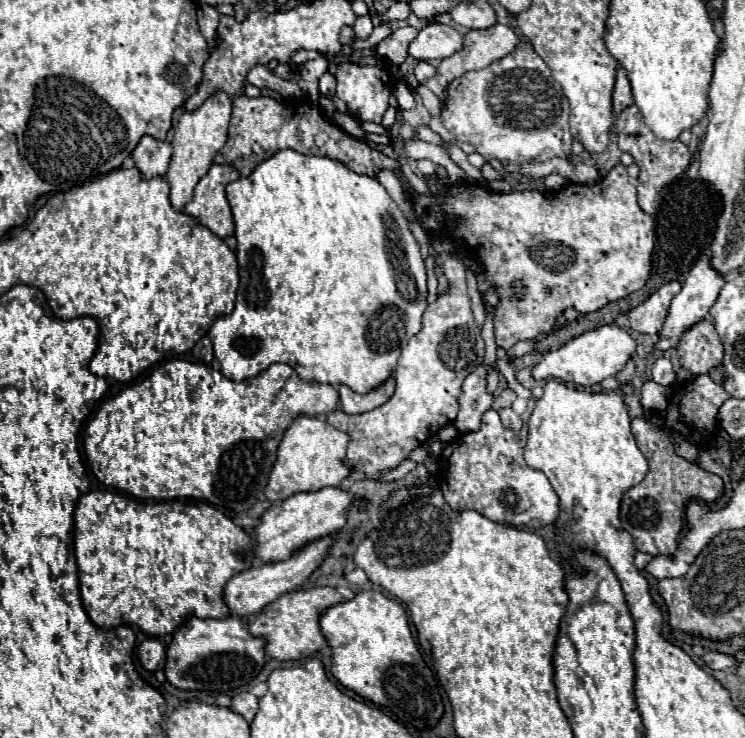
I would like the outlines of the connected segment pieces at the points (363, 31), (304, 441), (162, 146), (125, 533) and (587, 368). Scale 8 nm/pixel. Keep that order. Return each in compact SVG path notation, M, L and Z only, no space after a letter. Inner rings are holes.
M365 15L365 17L357 17L357 23L355 23L353 31L355 31L355 37L357 37L357 39L361 39L361 41L367 39L367 37L373 33L371 17L369 17L369 15Z
M297 417L285 431L277 451L277 461L271 469L265 497L269 501L283 501L299 491L319 491L323 487L341 487L351 469L345 465L349 435L329 425L323 417Z
M143 135L139 145L133 151L133 159L135 159L135 167L141 171L141 175L145 179L155 177L155 175L165 175L169 161L173 155L173 147L171 143L159 141L155 137Z
M91 491L83 497L79 497L77 507L75 507L75 557L77 557L77 567L79 567L79 589L81 589L83 609L87 611L89 619L101 629L115 629L119 625L129 625L129 627L139 627L149 637L169 635L181 623L189 621L191 617L225 619L229 615L229 609L223 603L223 587L233 575L237 575L237 573L241 573L249 567L251 561L237 557L237 553L247 549L251 543L253 543L253 539L241 527L237 527L221 511L217 511L215 507L211 507L205 501L199 501L199 499L171 499L171 503L169 501L145 503L145 501L139 501L139 499L135 501L127 495L117 495L117 493L111 493L111 491Z
M603 325L599 329L587 331L575 339L571 339L569 343L565 343L563 347L549 351L543 355L543 361L539 365L533 367L533 377L535 379L561 379L561 381L569 381L581 387L591 387L601 383L605 377L613 377L617 375L625 363L633 357L635 353L635 339L621 327L617 325Z

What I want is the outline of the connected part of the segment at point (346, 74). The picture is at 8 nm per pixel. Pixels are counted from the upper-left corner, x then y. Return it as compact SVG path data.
M345 63L337 67L335 79L335 95L347 103L357 119L381 123L393 91L393 81L385 67L359 67Z

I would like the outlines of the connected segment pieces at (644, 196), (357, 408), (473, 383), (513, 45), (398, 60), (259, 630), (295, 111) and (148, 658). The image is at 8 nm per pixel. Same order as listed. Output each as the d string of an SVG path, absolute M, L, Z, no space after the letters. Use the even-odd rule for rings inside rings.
M637 105L627 107L615 121L617 127L617 135L619 135L619 149L627 151L633 155L635 163L639 165L641 173L639 173L639 207L647 213L647 215L655 215L657 207L659 207L659 193L665 185L669 185L673 179L677 179L691 163L691 151L689 147L675 139L675 141L667 141L667 139L659 139L657 135L653 135L653 131L645 125L641 111L637 109Z
M395 379L385 381L381 387L373 389L367 395L359 395L359 393L351 391L347 385L339 385L337 391L339 391L339 407L343 413L347 413L347 415L365 413L365 411L371 411L371 409L383 405L385 401L389 401L389 397L395 391Z
M481 365L463 383L463 391L459 395L459 413L453 421L453 425L461 433L479 431L483 413L491 409L493 395L487 391L485 377L487 377L487 369L485 365Z
M497 23L495 27L483 29L483 31L469 31L469 33L465 35L465 47L463 47L461 51L457 51L455 55L443 59L436 69L435 76L428 80L425 86L432 90L435 95L441 99L441 102L444 102L445 95L447 95L447 87L455 77L459 77L459 75L463 75L463 73L467 73L467 71L483 69L483 67L491 65L493 61L497 61L497 59L501 59L501 57L513 53L513 51L517 49L517 45L519 45L517 33L515 33L511 27L501 25L501 23Z
M401 27L397 31L393 31L389 37L385 37L383 41L377 43L377 53L389 61L393 61L395 65L401 65L407 59L407 45L415 39L418 30L413 27Z
M313 587L313 589L297 589L281 595L277 601L267 605L251 623L249 633L253 637L265 637L265 653L277 661L299 661L311 657L319 651L327 641L319 629L319 615L343 601L343 597L333 587Z
M237 95L232 100L232 115L229 124L229 139L223 149L217 153L214 163L235 165L242 176L250 175L259 163L273 157L277 151L293 149L303 155L325 155L345 163L355 173L375 175L377 169L397 169L399 161L383 155L381 151L371 149L369 145L349 137L343 129L329 123L317 107L309 101L299 101L291 107L277 103L271 97L251 99L247 95Z
M145 639L137 649L139 663L147 671L159 671L165 665L165 647L157 639Z

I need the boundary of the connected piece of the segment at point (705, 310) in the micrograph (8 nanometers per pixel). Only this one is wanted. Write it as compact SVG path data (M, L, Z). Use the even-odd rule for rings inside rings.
M701 257L699 259L699 263L689 271L689 275L687 275L687 279L685 279L685 285L681 287L681 291L673 297L673 301L671 301L671 307L669 307L669 315L667 315L667 319L665 319L665 325L663 325L663 329L659 331L659 339L657 339L657 343L653 343L653 349L657 349L657 351L669 351L669 349L675 349L677 345L679 345L679 341L681 341L681 335L689 329L689 327L693 327L693 325L697 325L699 321L703 321L703 319L707 319L709 317L709 309L713 307L713 303L717 301L717 295L719 295L719 291L721 291L721 287L725 285L725 281L709 267L709 257Z

